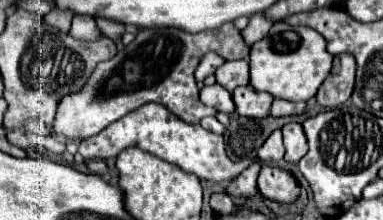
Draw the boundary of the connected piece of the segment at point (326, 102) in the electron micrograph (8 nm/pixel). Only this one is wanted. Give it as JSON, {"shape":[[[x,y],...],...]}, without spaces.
{"shape":[[[340,54],[334,58],[334,66],[330,76],[318,88],[316,100],[326,108],[334,108],[344,104],[352,90],[354,90],[354,74],[356,74],[356,60],[352,54]]]}

